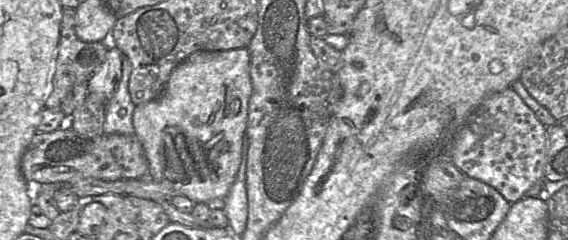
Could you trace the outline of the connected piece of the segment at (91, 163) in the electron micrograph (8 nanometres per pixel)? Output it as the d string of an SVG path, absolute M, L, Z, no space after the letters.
M71 127L53 132L37 132L21 159L21 173L32 185L77 182L82 179L115 181L148 175L149 165L138 138L123 134L83 136Z

